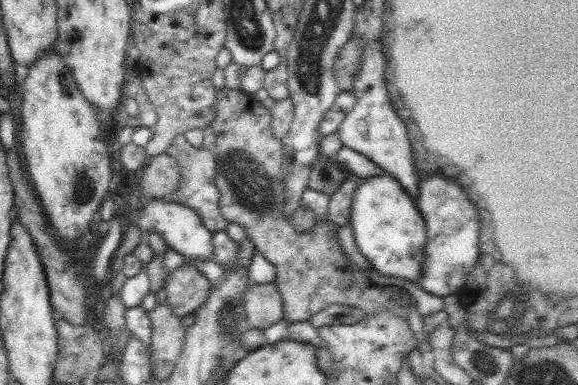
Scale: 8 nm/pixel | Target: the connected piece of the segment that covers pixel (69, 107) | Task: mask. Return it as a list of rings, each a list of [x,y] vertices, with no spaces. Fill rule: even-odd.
[[[54,47],[48,51],[45,55],[42,55],[39,59],[36,59],[29,68],[22,70],[22,79],[21,85],[19,85],[19,89],[21,90],[20,94],[22,97],[21,103],[21,127],[23,127],[23,131],[19,133],[21,137],[20,140],[22,142],[22,154],[24,155],[24,161],[27,163],[29,175],[31,177],[32,187],[36,191],[36,195],[43,207],[43,212],[45,216],[48,218],[48,221],[51,223],[51,227],[57,231],[57,235],[66,240],[75,240],[79,239],[84,233],[89,231],[89,223],[93,219],[93,216],[97,211],[102,207],[102,203],[111,196],[108,192],[108,187],[111,182],[111,175],[116,168],[115,165],[109,160],[110,153],[107,152],[107,147],[104,143],[104,138],[102,135],[102,123],[103,117],[100,116],[99,110],[93,106],[93,104],[89,103],[85,96],[81,94],[79,88],[77,88],[77,82],[75,82],[75,78],[73,78],[73,74],[71,74],[71,69],[65,68],[65,64],[63,64],[63,58],[54,50]]]

